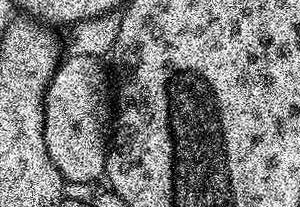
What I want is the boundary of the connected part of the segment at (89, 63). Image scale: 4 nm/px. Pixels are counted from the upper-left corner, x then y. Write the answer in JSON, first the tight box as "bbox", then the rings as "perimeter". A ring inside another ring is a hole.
{"bbox":[44,55,110,185],"perimeter":[[[68,55],[56,66],[56,73],[44,96],[44,138],[46,151],[65,182],[84,185],[105,176],[104,164],[110,148],[110,81],[104,78],[99,60],[86,55]]]}

